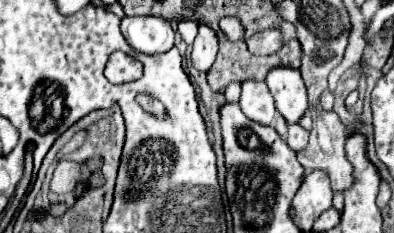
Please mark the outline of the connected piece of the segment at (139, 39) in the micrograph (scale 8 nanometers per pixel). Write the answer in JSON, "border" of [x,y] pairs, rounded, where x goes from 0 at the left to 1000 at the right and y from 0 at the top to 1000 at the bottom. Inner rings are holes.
{"border":[[[345,69],[310,86],[310,146],[345,223],[416,232],[442,197],[442,129],[426,86],[386,69]]]}

